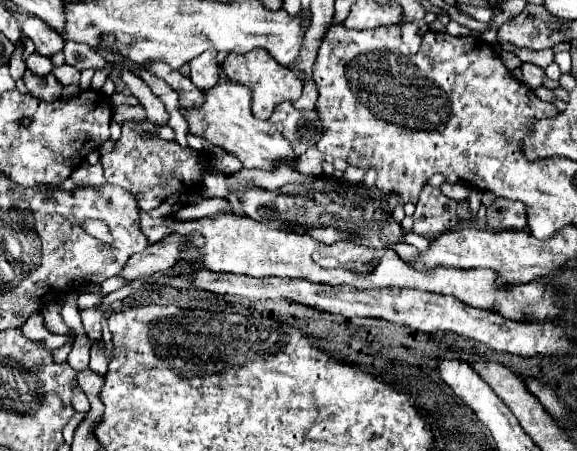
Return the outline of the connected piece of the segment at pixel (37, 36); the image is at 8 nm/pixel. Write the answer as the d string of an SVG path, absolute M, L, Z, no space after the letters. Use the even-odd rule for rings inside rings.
M28 16L22 24L22 30L26 36L32 38L32 42L36 44L36 52L40 52L42 56L52 56L64 46L62 36L44 20L38 20L38 16Z

